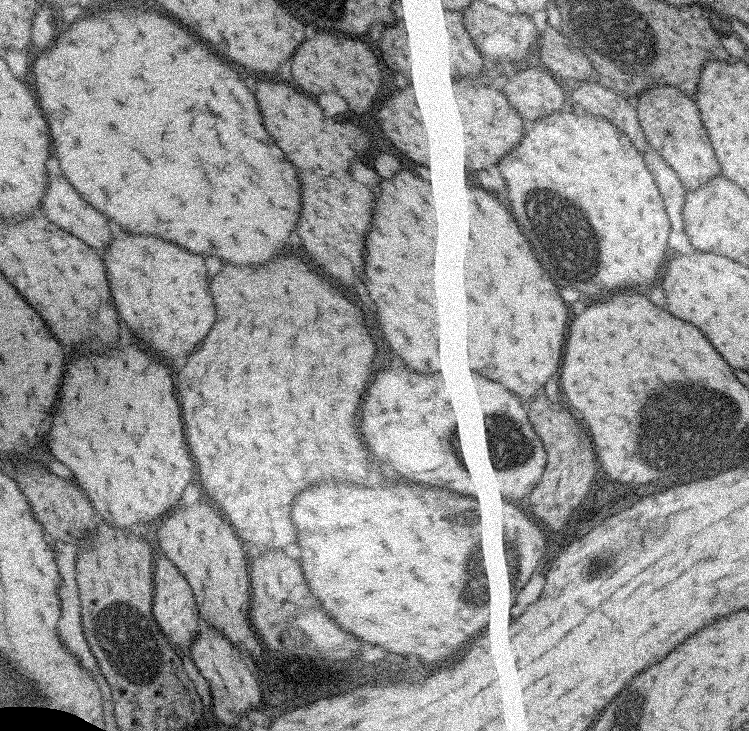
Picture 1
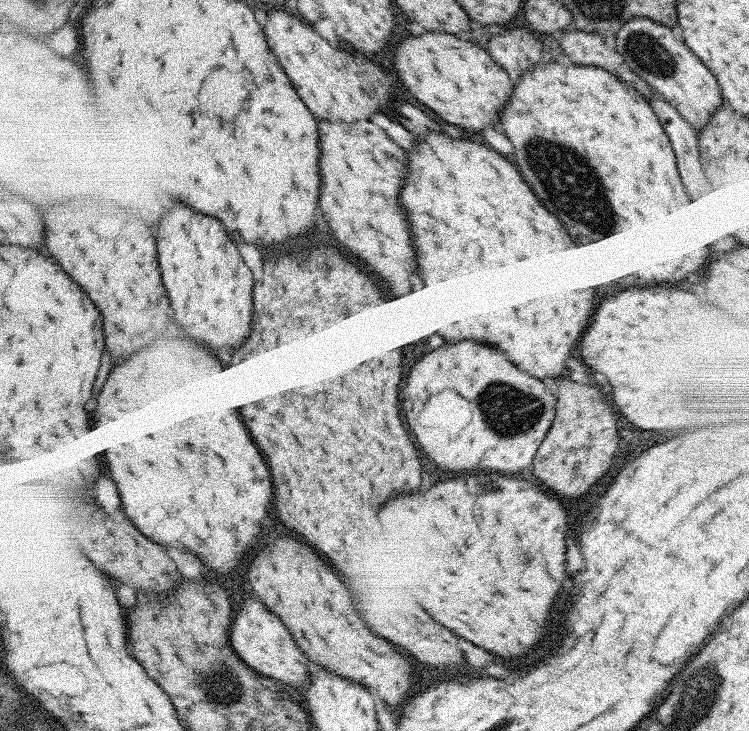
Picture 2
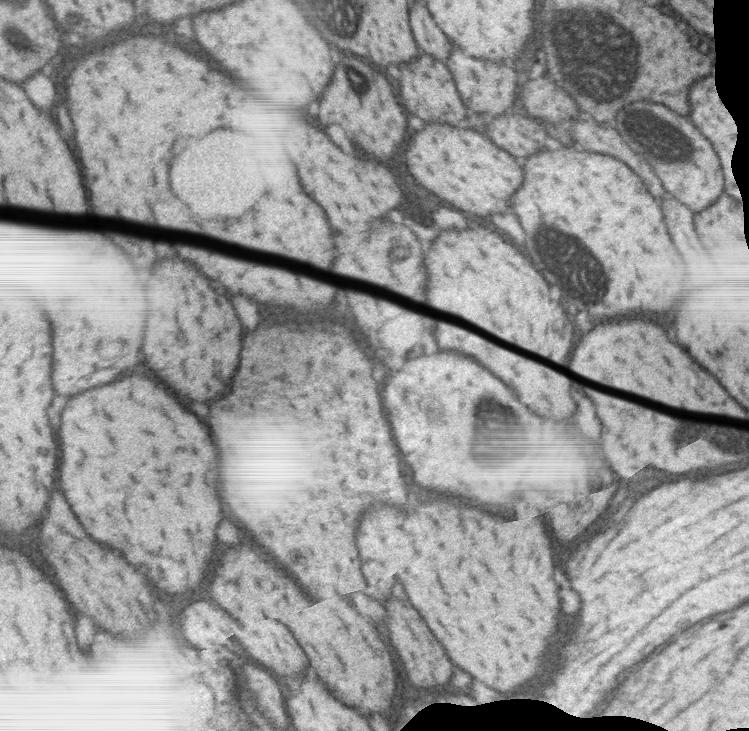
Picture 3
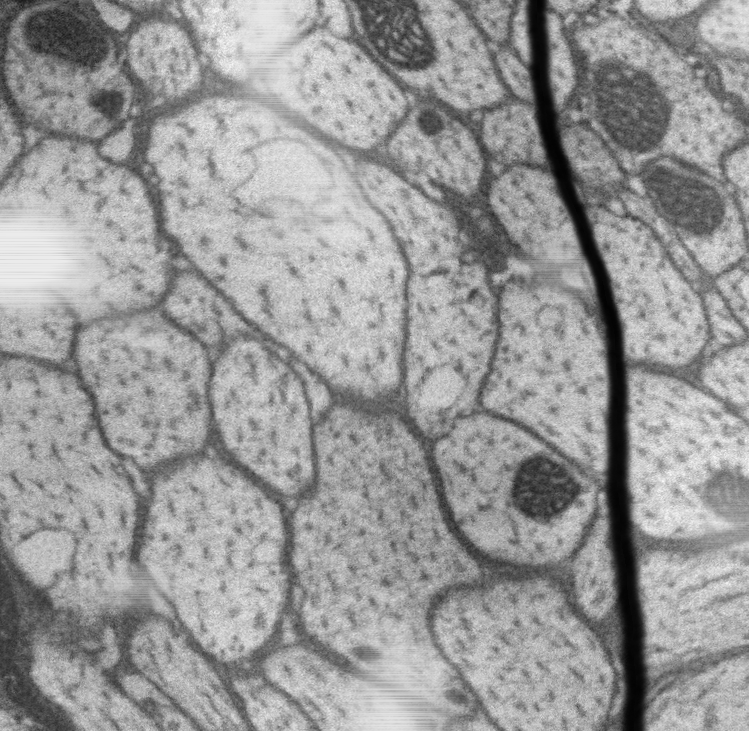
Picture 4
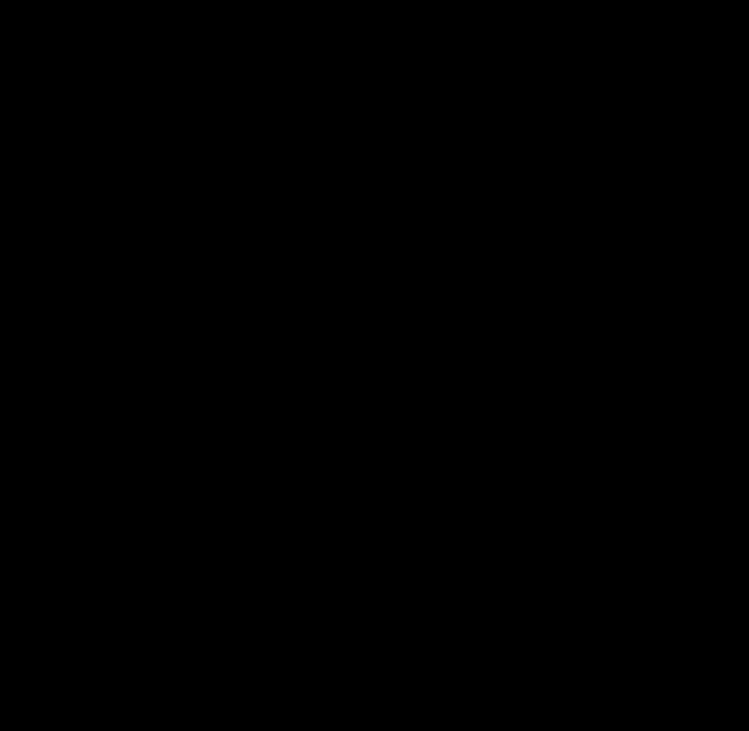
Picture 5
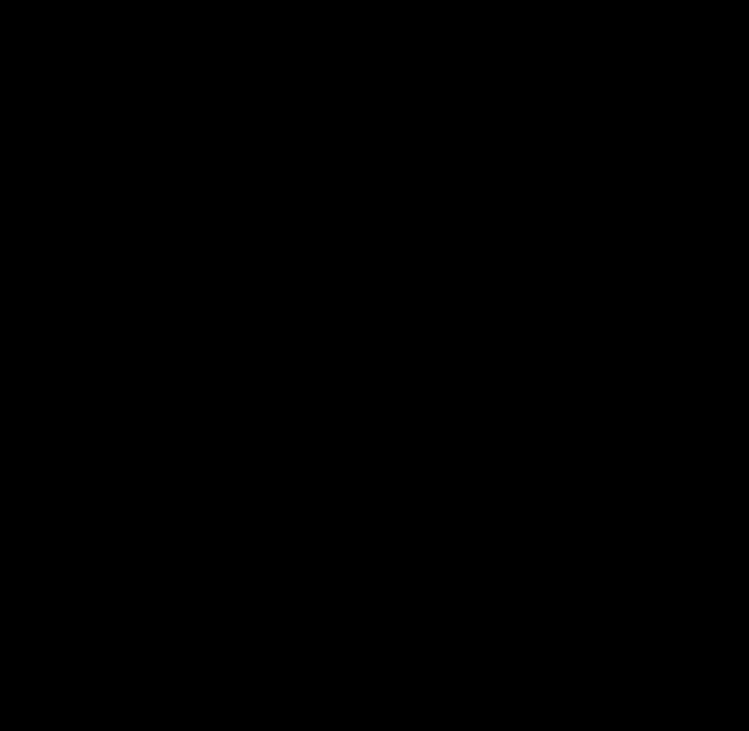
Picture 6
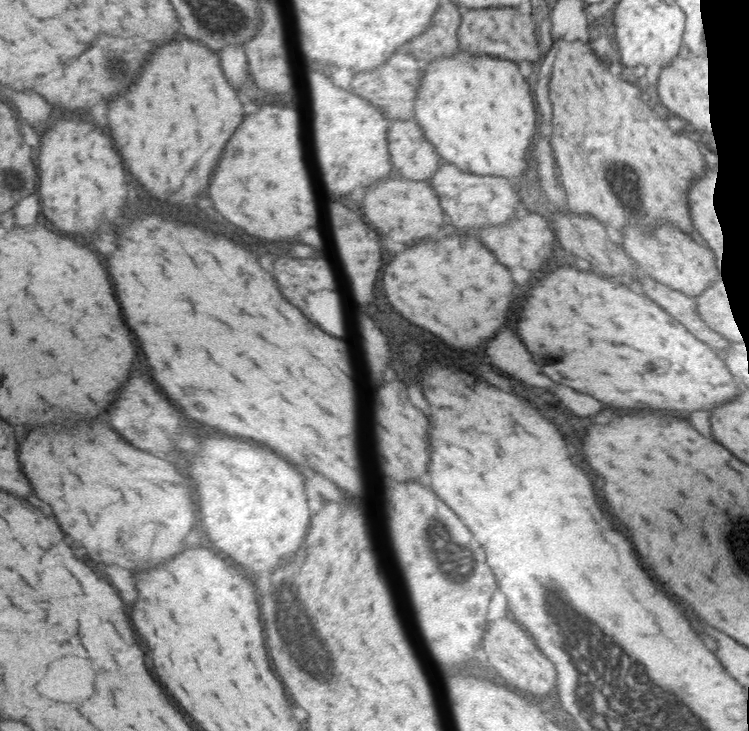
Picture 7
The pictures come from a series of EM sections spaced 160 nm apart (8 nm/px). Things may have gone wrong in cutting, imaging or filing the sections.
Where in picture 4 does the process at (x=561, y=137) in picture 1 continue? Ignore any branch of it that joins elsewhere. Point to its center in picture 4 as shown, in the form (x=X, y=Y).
(x=624, y=305)

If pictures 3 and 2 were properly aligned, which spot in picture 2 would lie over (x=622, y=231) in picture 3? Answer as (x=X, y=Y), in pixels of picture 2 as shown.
(x=635, y=175)

